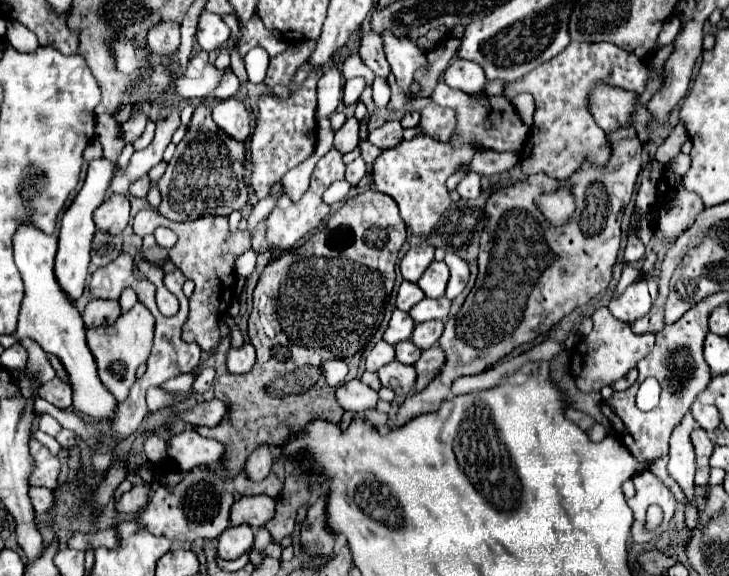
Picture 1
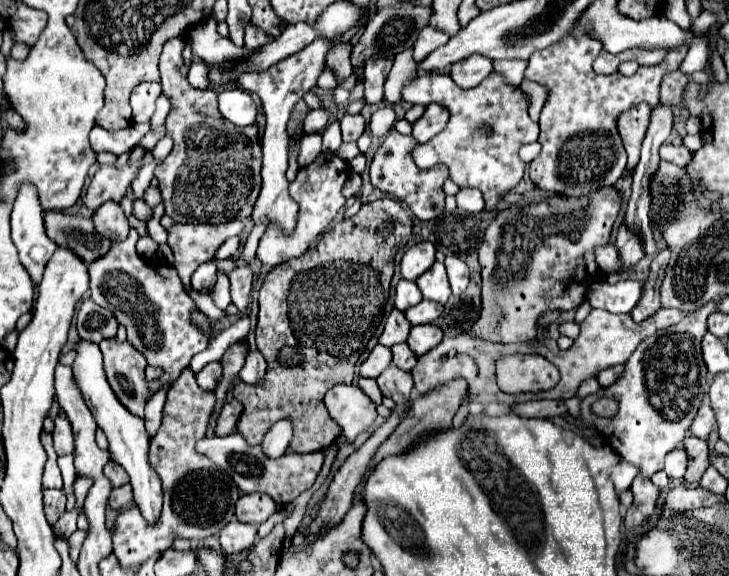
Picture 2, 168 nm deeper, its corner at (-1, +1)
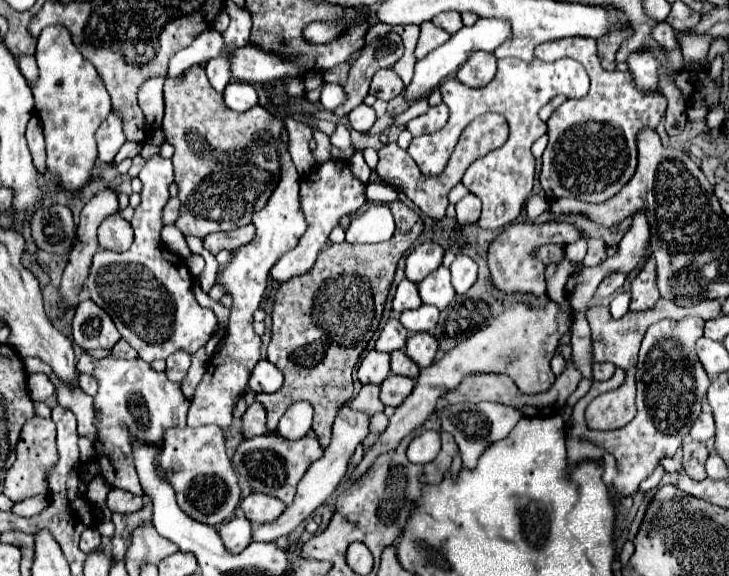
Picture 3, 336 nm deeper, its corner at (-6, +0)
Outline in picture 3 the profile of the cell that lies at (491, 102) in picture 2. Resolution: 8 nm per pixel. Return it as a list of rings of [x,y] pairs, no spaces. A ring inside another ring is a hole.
[[[504,58],[497,61],[497,72],[494,80],[482,88],[464,86],[456,78],[446,78],[444,84],[438,86],[444,104],[450,108],[450,118],[446,126],[430,136],[418,136],[408,146],[408,154],[418,164],[420,172],[426,176],[436,176],[444,170],[462,130],[470,124],[476,116],[496,112],[502,114],[510,124],[510,138],[502,146],[478,158],[470,164],[464,172],[462,184],[482,200],[482,216],[478,224],[482,228],[504,228],[506,224],[514,222],[524,208],[526,198],[532,192],[534,182],[534,156],[530,152],[532,144],[546,134],[546,124],[538,118],[538,110],[548,104],[550,98],[556,94],[564,94],[566,98],[582,98],[588,92],[588,74],[584,66],[572,58],[562,58],[552,64],[536,60],[534,64],[524,64],[516,58]]]

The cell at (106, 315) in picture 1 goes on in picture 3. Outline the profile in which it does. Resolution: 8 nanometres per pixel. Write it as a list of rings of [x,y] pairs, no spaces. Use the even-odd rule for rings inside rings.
[[[84,298],[76,308],[72,336],[74,342],[84,350],[94,348],[110,350],[120,340],[120,332],[116,330],[112,318],[90,298]]]

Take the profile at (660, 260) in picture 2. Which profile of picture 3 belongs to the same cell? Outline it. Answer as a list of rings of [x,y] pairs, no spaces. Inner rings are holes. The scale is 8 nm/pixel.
[[[650,256],[648,262],[644,264],[644,268],[640,270],[640,274],[632,280],[632,304],[630,310],[632,312],[640,312],[640,310],[648,310],[656,304],[656,300],[660,298],[658,286],[656,286],[656,262]]]

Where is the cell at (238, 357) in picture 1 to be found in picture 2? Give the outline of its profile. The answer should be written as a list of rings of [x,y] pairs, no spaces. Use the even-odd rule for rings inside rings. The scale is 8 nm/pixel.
[[[251,351],[245,359],[245,365],[243,365],[241,373],[239,373],[239,379],[245,381],[245,383],[251,383],[251,385],[261,383],[263,375],[265,375],[265,369],[267,369],[267,365],[265,365],[263,355],[259,351]]]

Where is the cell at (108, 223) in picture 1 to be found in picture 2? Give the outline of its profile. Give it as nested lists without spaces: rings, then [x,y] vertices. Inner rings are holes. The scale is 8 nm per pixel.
[[[109,201],[103,203],[95,213],[93,213],[93,225],[95,231],[107,239],[111,239],[113,243],[127,239],[129,235],[129,223],[127,217],[123,213],[123,209],[119,207],[119,203]]]

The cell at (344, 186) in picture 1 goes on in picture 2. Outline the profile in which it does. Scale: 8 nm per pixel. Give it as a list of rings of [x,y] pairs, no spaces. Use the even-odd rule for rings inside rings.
[[[351,173],[351,177],[347,179],[345,187],[343,187],[343,195],[345,197],[355,197],[361,191],[361,177],[357,173]]]

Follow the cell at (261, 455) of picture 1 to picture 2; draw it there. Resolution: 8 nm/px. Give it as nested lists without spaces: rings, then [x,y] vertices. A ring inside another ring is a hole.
[[[281,419],[277,421],[265,435],[261,447],[263,447],[263,453],[277,459],[279,455],[283,455],[287,449],[289,449],[289,443],[291,443],[291,435],[293,435],[293,427],[291,427],[291,421],[289,419]]]

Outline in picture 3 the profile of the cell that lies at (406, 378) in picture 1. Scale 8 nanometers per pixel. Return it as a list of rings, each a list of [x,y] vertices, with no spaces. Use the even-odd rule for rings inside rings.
[[[390,374],[384,384],[380,386],[382,392],[380,392],[380,400],[386,404],[386,406],[400,406],[406,396],[412,392],[414,388],[414,380],[408,378],[408,376],[398,376],[398,374]]]

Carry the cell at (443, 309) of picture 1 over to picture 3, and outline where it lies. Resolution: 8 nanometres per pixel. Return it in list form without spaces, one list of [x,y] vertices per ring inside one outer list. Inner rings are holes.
[[[422,304],[420,308],[416,310],[406,310],[402,312],[400,316],[400,322],[404,324],[404,328],[408,332],[432,332],[432,328],[436,326],[438,322],[438,314],[440,310],[430,306],[430,304]]]

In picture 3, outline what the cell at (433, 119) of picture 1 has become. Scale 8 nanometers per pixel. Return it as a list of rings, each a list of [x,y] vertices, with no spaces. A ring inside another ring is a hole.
[[[438,104],[434,108],[430,108],[426,114],[410,120],[406,124],[406,128],[412,132],[412,136],[422,136],[422,134],[432,134],[432,132],[444,128],[446,122],[448,122],[448,108],[444,104]]]

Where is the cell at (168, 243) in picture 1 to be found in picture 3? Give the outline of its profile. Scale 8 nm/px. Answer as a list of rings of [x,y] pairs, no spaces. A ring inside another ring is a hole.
[[[164,226],[162,228],[162,242],[172,254],[178,254],[178,256],[184,256],[184,258],[190,256],[190,250],[186,246],[184,234],[176,226]]]

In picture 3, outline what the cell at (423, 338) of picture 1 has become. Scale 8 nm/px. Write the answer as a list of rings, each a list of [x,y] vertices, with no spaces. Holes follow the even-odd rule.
[[[416,332],[406,340],[406,354],[422,368],[434,362],[438,350],[438,340],[428,332]]]

